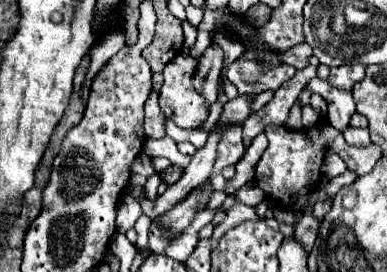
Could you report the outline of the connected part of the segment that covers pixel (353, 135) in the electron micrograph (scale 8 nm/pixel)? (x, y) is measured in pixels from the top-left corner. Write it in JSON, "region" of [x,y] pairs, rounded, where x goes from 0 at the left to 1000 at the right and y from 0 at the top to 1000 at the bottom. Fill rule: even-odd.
{"region":[[[897,467],[897,474],[886,482],[886,504],[891,504],[891,518],[907,526],[907,533],[948,533],[948,526],[959,526],[959,511],[953,511],[953,482],[948,482],[948,474]]]}

